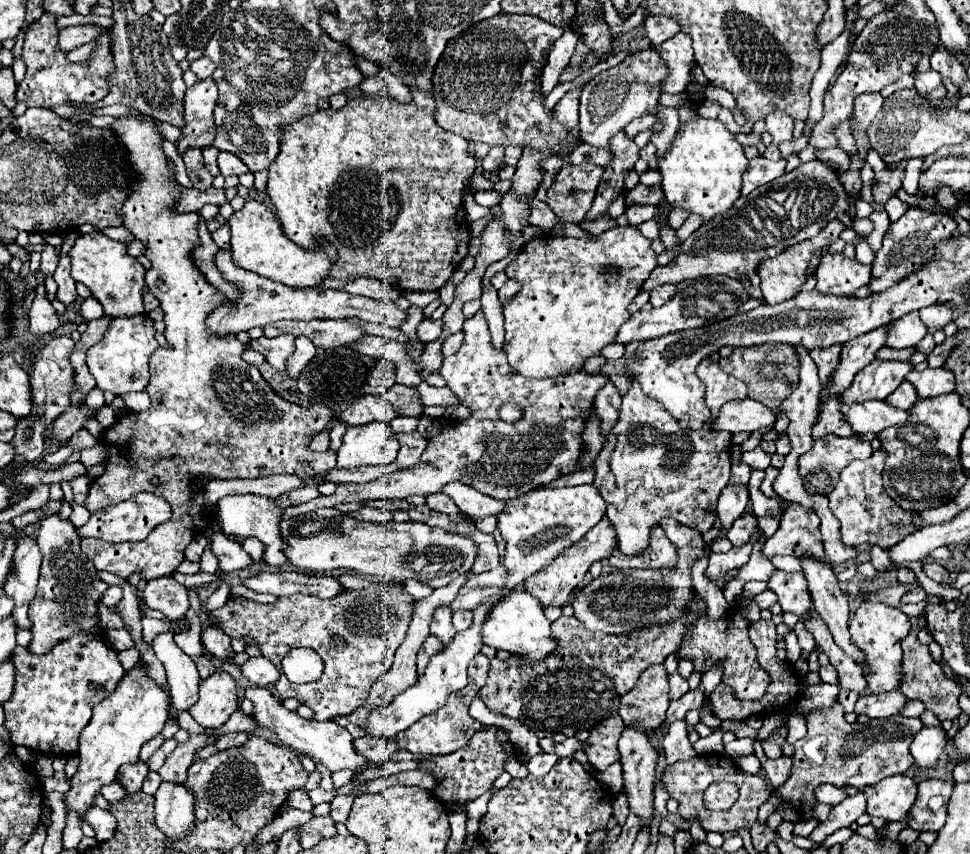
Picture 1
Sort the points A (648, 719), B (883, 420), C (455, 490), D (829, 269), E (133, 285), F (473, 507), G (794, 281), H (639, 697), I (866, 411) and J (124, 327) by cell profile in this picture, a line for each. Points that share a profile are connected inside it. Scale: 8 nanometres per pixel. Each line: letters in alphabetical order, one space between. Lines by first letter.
A H
B I
C F
D
E
G
J

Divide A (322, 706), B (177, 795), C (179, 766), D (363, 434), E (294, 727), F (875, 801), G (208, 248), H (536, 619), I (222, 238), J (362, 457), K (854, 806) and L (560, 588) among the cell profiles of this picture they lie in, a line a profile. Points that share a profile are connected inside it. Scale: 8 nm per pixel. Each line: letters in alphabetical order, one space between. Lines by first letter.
A
B
C
D J
E
F
G
H
I
K
L

